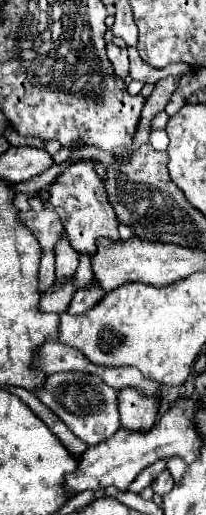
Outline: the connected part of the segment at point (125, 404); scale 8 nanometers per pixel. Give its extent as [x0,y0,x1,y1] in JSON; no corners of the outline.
[119,389,161,431]

